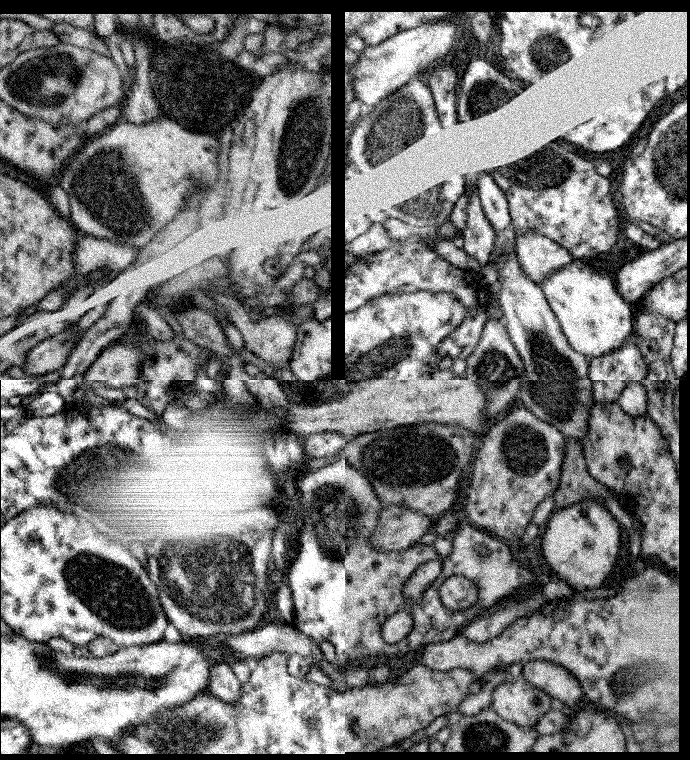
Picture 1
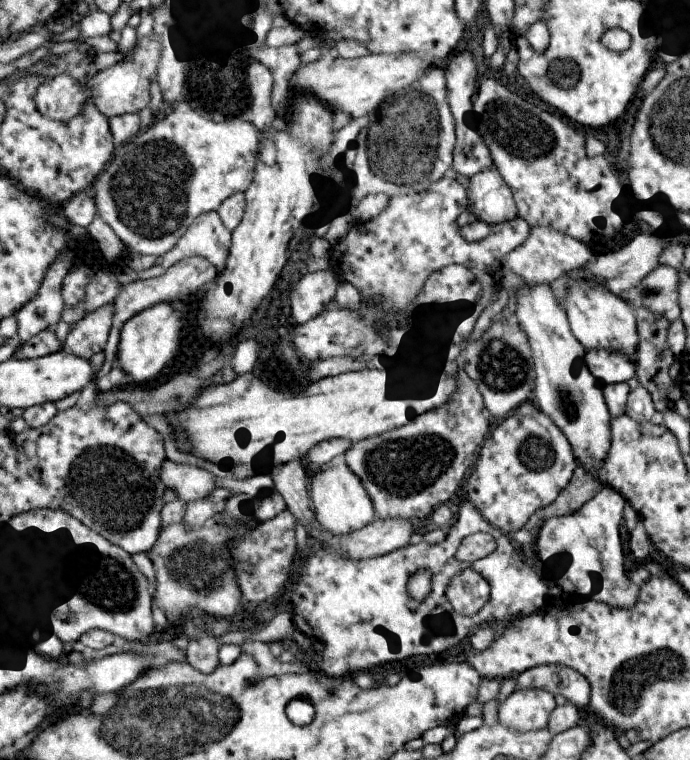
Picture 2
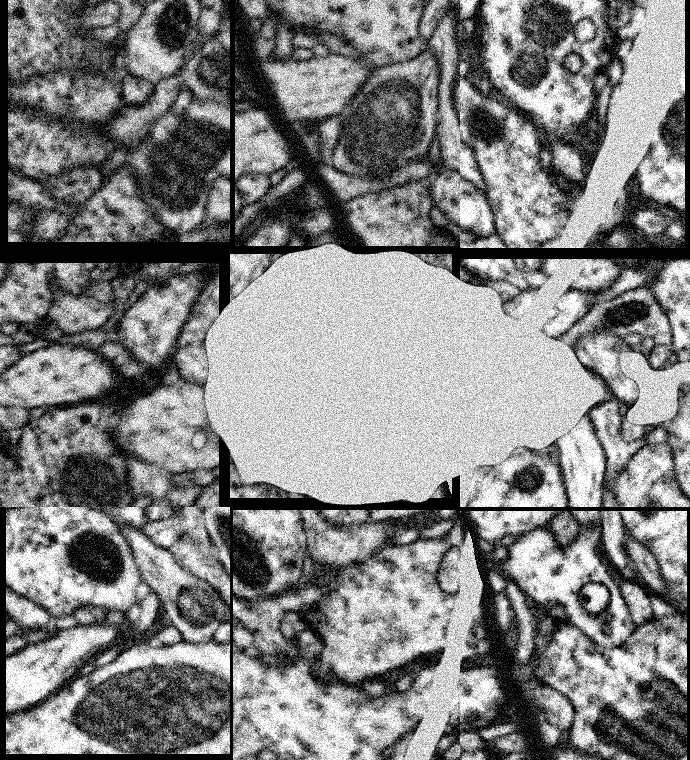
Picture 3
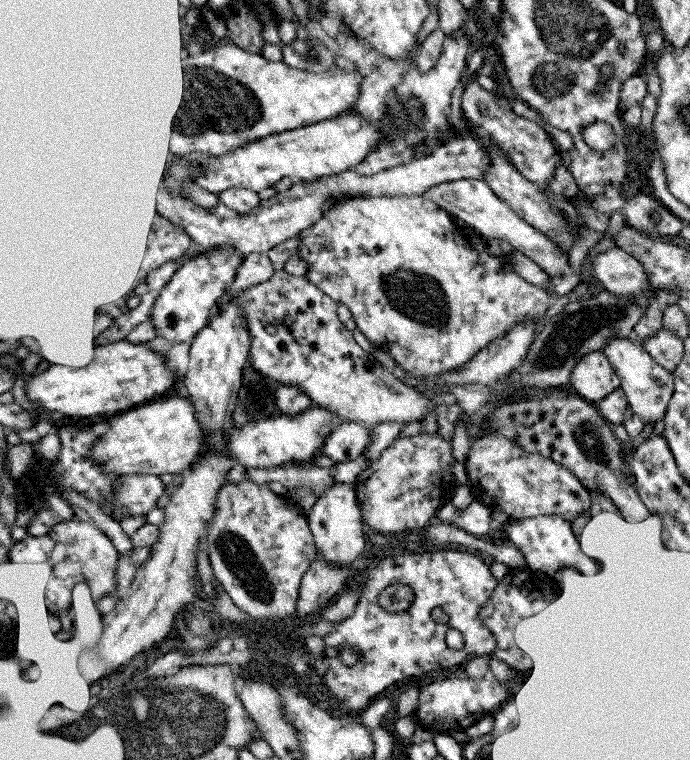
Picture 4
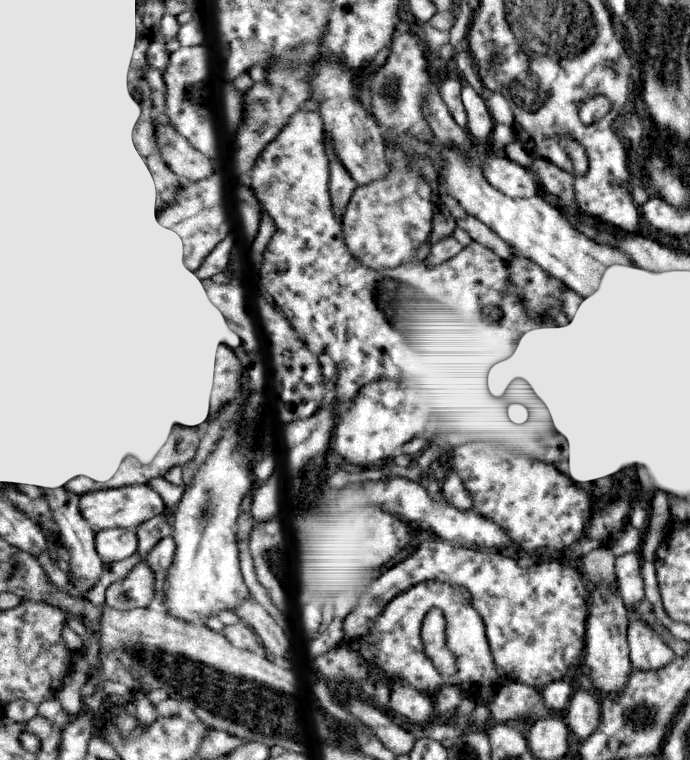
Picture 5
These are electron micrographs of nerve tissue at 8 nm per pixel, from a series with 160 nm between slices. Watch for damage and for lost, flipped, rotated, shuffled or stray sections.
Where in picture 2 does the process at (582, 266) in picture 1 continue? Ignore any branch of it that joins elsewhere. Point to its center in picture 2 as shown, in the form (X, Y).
(599, 319)

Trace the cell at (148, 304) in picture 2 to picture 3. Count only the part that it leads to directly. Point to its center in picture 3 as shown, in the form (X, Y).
(74, 314)

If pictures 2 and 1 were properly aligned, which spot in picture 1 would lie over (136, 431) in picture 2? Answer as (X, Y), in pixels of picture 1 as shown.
(139, 429)

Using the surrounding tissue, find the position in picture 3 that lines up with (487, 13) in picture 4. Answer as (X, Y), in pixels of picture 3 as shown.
(460, 7)

